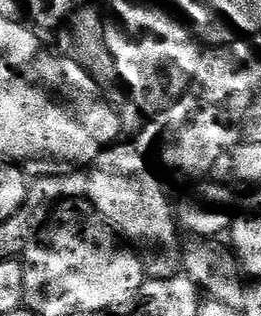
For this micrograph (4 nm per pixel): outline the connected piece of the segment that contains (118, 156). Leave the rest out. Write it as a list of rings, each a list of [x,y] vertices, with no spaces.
[[[109,146],[88,167],[90,175],[86,178],[86,194],[90,197],[89,205],[115,235],[141,251],[144,270],[149,277],[172,278],[180,270],[180,227],[176,221],[175,207],[170,207],[170,198],[161,180],[154,175],[153,168],[146,161],[147,155],[141,154],[134,146]]]

